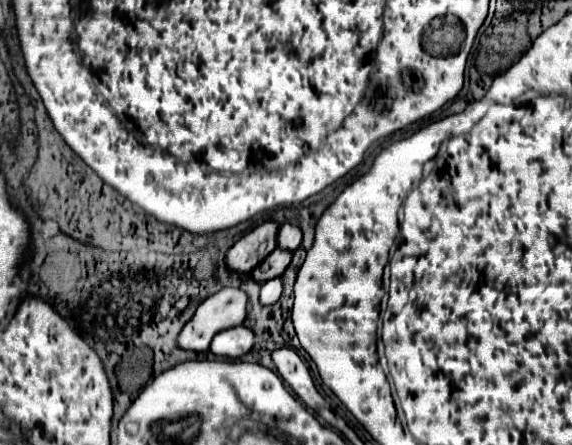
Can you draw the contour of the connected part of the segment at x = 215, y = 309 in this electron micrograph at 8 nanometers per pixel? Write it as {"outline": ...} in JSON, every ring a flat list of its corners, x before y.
{"outline":[[225,287,207,297,193,319,183,327,179,335,179,347,191,351,207,351,215,333,241,325,247,317,247,295,237,287]]}

